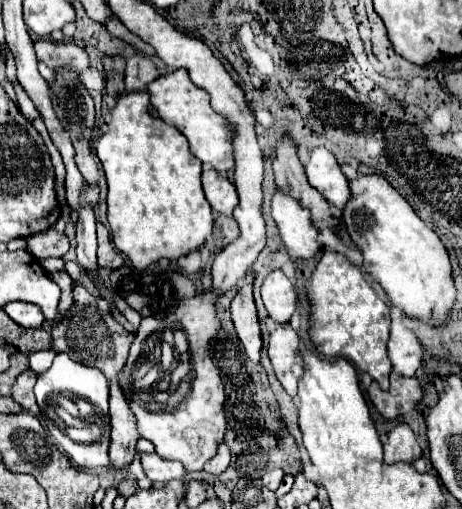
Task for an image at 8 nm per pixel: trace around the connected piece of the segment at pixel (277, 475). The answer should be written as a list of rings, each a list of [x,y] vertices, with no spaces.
[[[275,468],[275,470],[271,470],[271,472],[267,472],[267,474],[263,476],[263,484],[265,484],[269,490],[277,490],[279,484],[281,484],[281,480],[283,480],[283,476],[285,476],[285,472],[283,472],[281,468]]]

